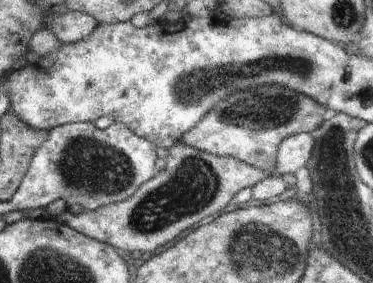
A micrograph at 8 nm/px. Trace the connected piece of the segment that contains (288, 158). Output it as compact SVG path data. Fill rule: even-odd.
M310 132L294 134L281 141L276 154L275 175L294 176L298 169L306 167L310 159L314 140Z

